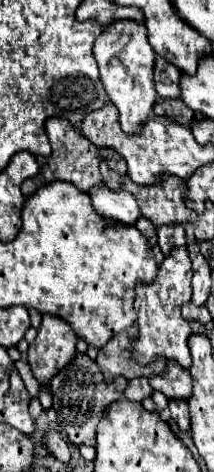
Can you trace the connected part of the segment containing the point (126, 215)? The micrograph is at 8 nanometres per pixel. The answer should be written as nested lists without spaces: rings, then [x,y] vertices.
[[[100,185],[92,189],[90,193],[92,207],[94,211],[110,221],[110,223],[120,223],[120,225],[134,225],[136,219],[140,217],[140,209],[136,199],[130,193],[124,191],[112,191],[106,185]]]

